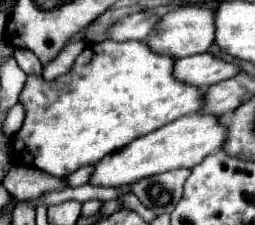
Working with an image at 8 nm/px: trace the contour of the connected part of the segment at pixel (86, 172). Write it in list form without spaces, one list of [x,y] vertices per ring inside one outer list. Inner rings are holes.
[[[91,165],[89,167],[83,167],[83,169],[75,171],[75,173],[71,173],[69,175],[69,185],[71,187],[77,187],[77,185],[83,185],[83,183],[89,183],[91,173],[93,173],[93,167]]]

